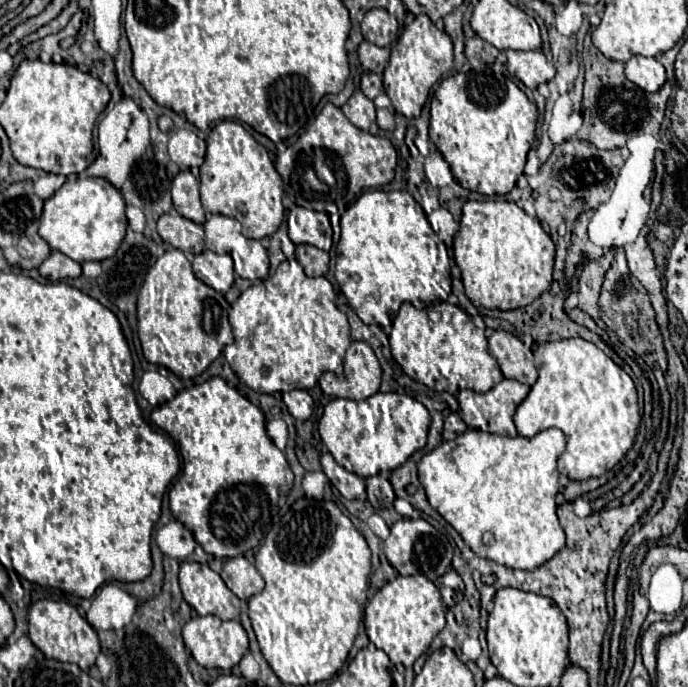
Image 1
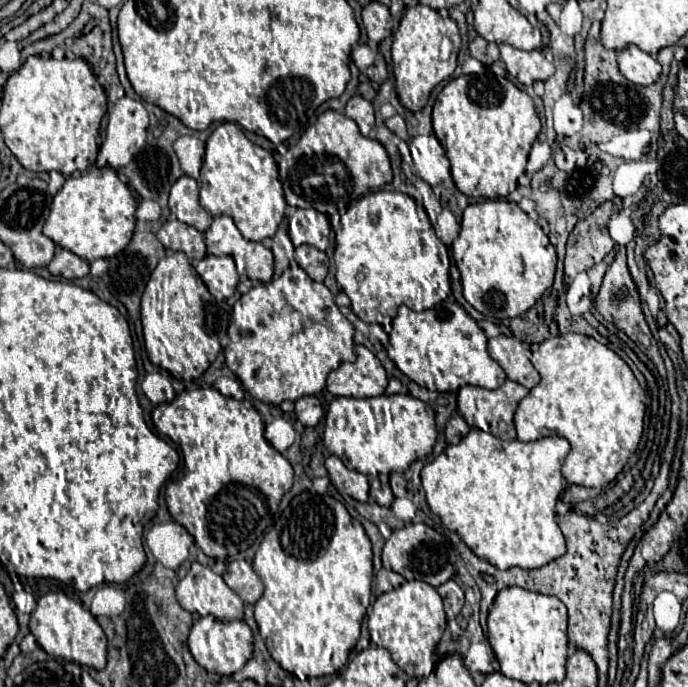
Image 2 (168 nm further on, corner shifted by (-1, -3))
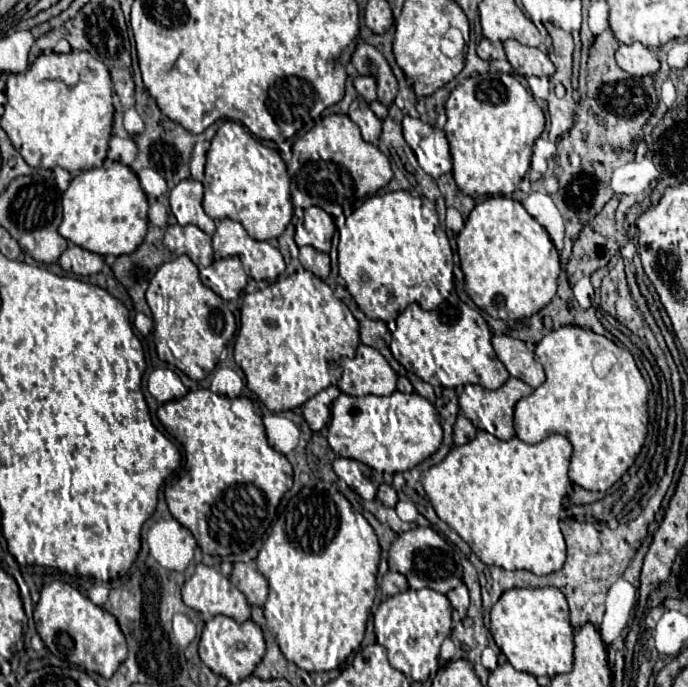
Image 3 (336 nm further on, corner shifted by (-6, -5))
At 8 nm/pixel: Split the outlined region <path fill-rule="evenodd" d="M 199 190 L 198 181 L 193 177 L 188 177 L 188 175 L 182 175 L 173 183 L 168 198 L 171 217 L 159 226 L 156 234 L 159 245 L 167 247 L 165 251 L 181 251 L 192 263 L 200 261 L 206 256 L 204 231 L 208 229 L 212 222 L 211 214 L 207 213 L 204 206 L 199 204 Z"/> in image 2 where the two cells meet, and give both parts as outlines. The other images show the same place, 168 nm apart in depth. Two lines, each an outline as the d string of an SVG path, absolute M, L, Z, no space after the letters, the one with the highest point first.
M182 175L171 186L168 198L170 216L204 232L212 222L212 216L199 203L198 181L188 175Z
M172 217L159 226L156 239L161 247L167 247L165 251L181 251L192 263L206 256L204 232Z

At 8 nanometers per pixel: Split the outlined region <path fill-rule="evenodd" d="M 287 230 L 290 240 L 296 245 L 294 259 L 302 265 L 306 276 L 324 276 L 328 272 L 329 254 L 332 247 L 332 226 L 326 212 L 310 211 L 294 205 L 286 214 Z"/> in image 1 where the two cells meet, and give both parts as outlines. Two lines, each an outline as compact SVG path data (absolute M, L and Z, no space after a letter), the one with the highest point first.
M294 205L285 217L288 236L294 245L310 244L327 253L330 251L333 233L326 212L310 211Z
M310 244L296 245L294 259L302 265L306 276L324 276L328 272L329 254Z

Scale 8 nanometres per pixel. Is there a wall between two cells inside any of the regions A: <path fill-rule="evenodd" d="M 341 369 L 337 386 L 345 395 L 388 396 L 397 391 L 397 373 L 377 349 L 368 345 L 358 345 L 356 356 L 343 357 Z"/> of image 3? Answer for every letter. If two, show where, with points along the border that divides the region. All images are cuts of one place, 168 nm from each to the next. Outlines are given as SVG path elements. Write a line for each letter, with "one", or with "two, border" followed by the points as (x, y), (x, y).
A: one

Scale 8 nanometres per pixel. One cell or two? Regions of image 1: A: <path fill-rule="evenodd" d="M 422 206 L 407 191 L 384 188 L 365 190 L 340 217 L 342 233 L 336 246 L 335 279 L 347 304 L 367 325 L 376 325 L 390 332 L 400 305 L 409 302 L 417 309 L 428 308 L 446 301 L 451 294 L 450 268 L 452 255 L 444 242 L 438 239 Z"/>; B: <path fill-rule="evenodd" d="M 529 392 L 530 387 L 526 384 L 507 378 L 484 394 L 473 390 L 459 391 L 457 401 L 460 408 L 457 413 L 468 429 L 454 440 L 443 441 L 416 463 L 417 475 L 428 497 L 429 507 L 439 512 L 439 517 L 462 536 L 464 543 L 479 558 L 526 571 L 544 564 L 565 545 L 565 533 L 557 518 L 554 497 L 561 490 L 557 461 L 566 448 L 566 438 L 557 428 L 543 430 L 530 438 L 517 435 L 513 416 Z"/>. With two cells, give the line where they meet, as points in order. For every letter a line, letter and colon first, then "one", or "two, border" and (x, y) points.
A: one
B: two, border (468, 429), (475, 428), (499, 435), (516, 435)

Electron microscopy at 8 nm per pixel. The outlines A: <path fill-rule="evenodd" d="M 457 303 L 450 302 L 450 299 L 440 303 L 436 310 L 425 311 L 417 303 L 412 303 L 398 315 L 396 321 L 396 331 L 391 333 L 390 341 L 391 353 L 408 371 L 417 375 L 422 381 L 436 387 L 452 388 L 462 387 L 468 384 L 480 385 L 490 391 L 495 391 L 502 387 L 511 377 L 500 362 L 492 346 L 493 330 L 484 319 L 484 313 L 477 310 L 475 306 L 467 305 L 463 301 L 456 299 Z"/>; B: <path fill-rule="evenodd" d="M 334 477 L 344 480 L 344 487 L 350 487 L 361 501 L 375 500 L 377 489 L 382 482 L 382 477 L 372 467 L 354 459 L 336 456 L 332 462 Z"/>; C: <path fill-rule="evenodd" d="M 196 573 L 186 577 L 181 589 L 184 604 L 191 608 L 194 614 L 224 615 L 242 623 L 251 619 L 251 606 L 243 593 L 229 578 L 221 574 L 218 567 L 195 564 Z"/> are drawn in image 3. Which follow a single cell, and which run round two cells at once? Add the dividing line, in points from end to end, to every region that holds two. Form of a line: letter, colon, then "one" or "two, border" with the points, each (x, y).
A: one
B: one
C: one

